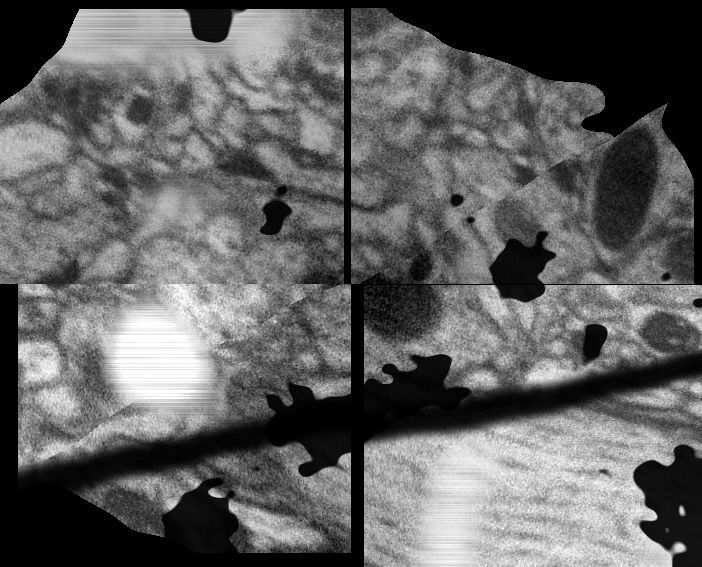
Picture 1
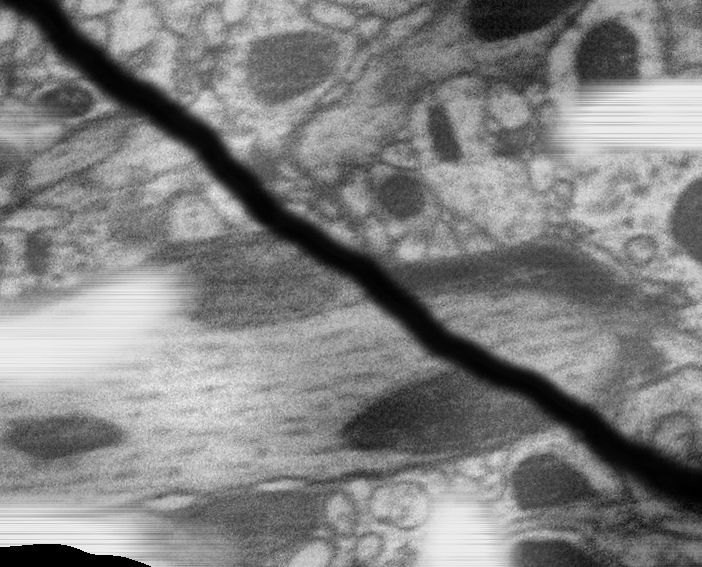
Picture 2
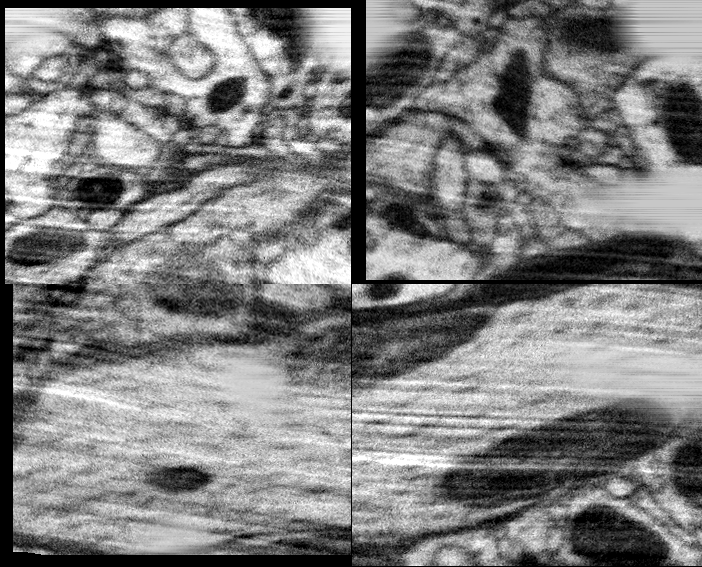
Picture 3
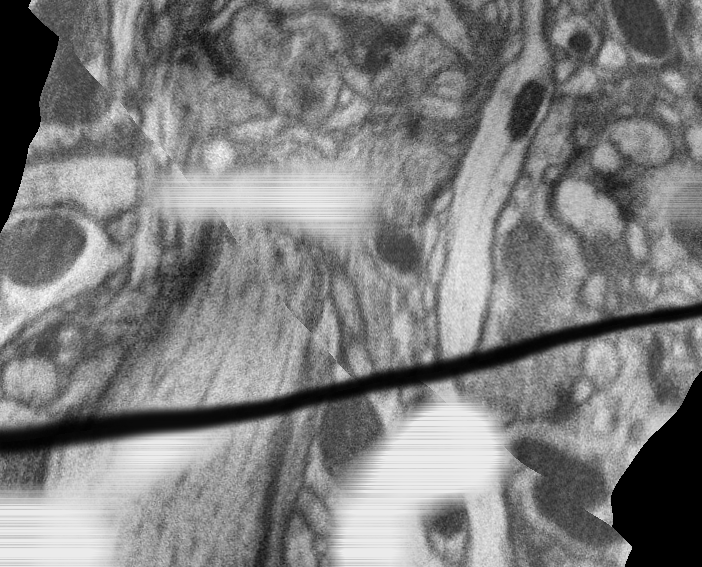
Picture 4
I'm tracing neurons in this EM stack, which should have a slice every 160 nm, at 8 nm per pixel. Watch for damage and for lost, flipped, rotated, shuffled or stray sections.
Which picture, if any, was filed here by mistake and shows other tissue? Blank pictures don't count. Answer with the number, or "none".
none

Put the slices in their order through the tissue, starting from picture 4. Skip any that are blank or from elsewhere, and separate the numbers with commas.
4, 1, 3, 2

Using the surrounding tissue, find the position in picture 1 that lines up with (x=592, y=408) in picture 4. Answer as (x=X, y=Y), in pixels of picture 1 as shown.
(x=549, y=159)

